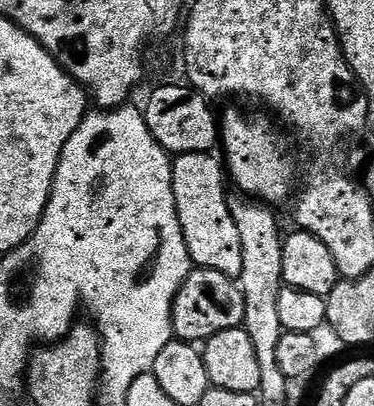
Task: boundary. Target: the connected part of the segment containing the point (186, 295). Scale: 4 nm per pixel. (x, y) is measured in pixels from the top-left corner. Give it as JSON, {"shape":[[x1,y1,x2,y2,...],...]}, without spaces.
{"shape":[[195,267,189,273,189,277,181,285,177,297,173,301,171,310,171,330,174,338,180,343,193,343,202,345,207,340,212,339,217,333,225,333,225,329,243,326,245,317,245,297,242,295,242,289,236,280,231,279,225,273,217,273,217,269,205,269,204,267]]}

